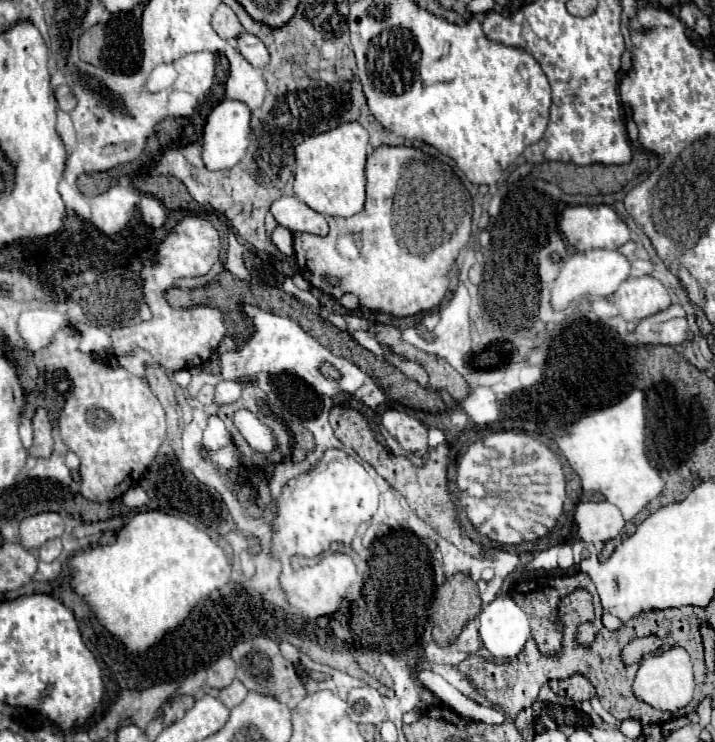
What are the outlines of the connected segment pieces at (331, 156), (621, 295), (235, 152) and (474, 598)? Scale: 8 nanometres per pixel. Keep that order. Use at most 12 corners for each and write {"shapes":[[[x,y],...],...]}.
{"shapes":[[[358,122],[296,146],[294,194],[348,218],[366,200]],[[654,276],[628,278],[614,294],[624,320],[670,306]],[[222,100],[206,118],[202,162],[238,164],[248,150],[250,110]],[[454,574],[432,604],[432,636],[452,644],[482,600],[468,574]]]}

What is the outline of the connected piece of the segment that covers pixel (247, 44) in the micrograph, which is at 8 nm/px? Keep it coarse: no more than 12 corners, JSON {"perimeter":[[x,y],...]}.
{"perimeter":[[244,32],[236,48],[254,68],[268,64],[268,50]]}

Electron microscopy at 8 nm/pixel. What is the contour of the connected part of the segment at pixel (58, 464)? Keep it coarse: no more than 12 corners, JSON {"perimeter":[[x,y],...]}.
{"perimeter":[[52,426],[54,454],[40,458],[28,472],[30,478],[56,480],[70,486],[70,470],[64,464],[68,448]]}

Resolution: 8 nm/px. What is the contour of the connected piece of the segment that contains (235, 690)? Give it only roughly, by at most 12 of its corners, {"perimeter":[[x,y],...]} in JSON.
{"perimeter":[[234,680],[218,692],[228,708],[246,698],[246,686]]}

